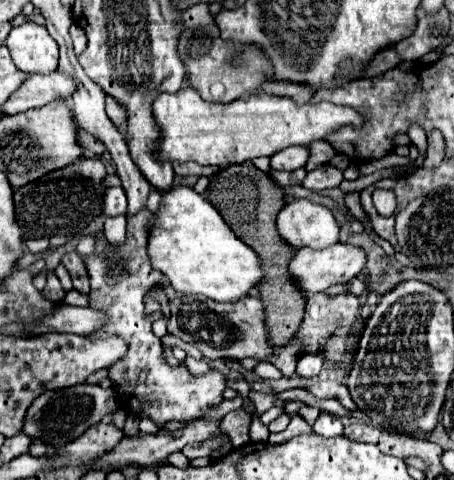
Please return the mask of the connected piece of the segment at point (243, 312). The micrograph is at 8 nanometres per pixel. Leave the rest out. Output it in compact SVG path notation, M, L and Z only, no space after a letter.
M247 294L235 304L219 304L205 296L175 296L169 300L169 310L169 334L183 342L193 342L207 360L243 360L247 356L265 358L273 354L273 348L267 342L267 328L263 326L263 302L257 296Z

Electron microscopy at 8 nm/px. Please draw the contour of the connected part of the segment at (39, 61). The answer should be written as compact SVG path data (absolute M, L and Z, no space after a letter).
M23 22L5 40L15 66L27 74L47 74L57 70L59 48L45 26Z

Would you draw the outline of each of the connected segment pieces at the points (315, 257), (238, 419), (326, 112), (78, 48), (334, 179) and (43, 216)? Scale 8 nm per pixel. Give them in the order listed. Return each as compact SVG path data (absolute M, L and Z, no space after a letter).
M333 244L323 250L313 250L313 248L301 248L295 252L291 264L289 264L289 276L291 280L299 286L299 290L309 296L315 292L325 292L329 286L335 284L345 284L351 278L355 278L363 266L365 266L365 252L357 246L349 244Z
M243 410L229 412L221 420L221 428L229 436L233 446L245 446L249 442L249 424L251 424L251 416L245 414Z
M183 88L177 94L159 94L157 100L153 102L153 114L161 128L161 150L157 152L157 158L171 162L193 160L201 166L221 166L221 168L241 164L257 156L273 156L275 152L295 144L309 146L313 140L321 140L345 124L351 126L363 124L363 118L353 108L337 106L331 102L319 102L311 106L311 104L295 104L289 98L261 94L261 96L249 96L247 100L233 100L229 104L213 104L205 102L195 88Z
M73 24L69 32L71 32L73 44L75 44L75 52L77 52L77 54L81 54L81 52L85 50L85 46L87 46L87 36L85 36L85 32L83 32L77 24Z
M323 164L321 168L315 168L307 172L303 186L309 190L325 190L325 188L335 188L343 180L343 172L331 164Z
M83 158L67 168L49 172L47 176L21 186L15 192L15 214L17 222L23 230L23 240L29 238L41 238L41 236L75 236L83 234L87 226L101 216L103 210L103 176L105 176L105 166L101 160L93 158Z

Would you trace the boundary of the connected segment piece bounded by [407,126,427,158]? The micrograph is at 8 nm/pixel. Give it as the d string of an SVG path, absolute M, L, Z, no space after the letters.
M411 126L407 134L409 134L409 138L413 140L413 144L417 146L419 154L425 158L425 154L427 154L427 138L425 138L425 132L423 132L419 126Z

